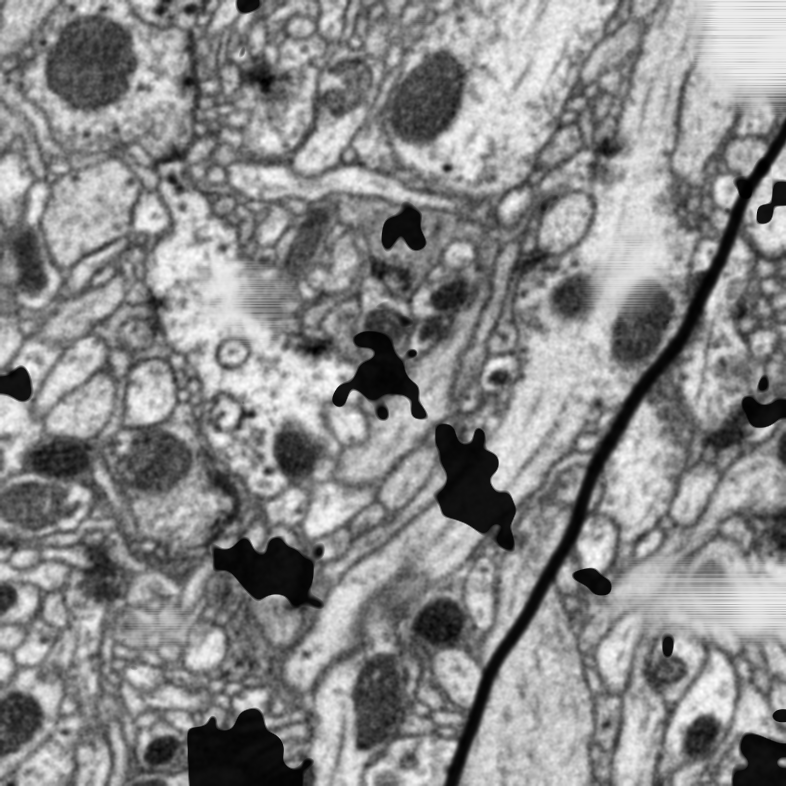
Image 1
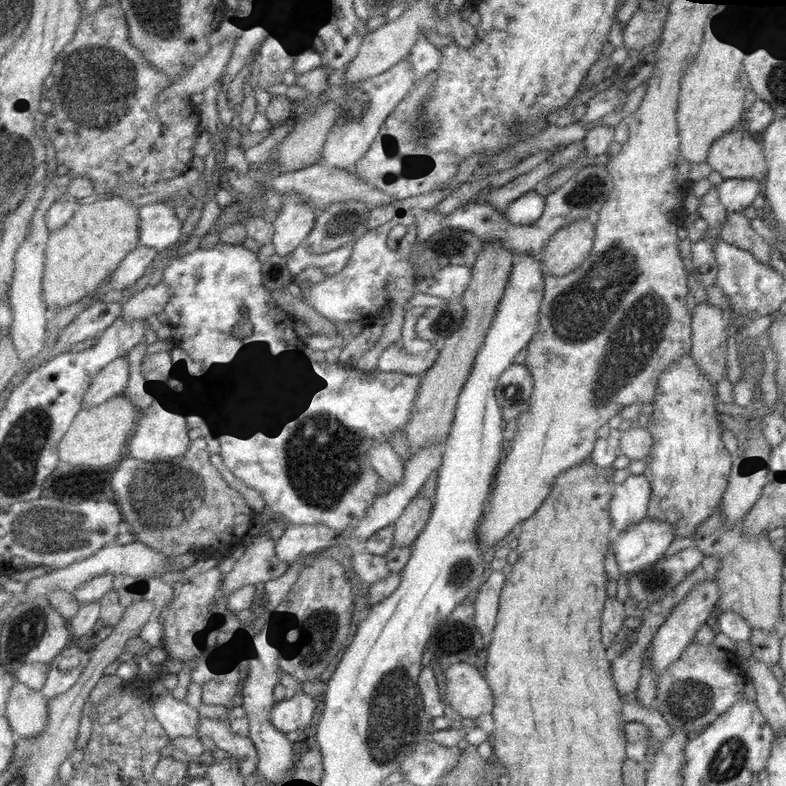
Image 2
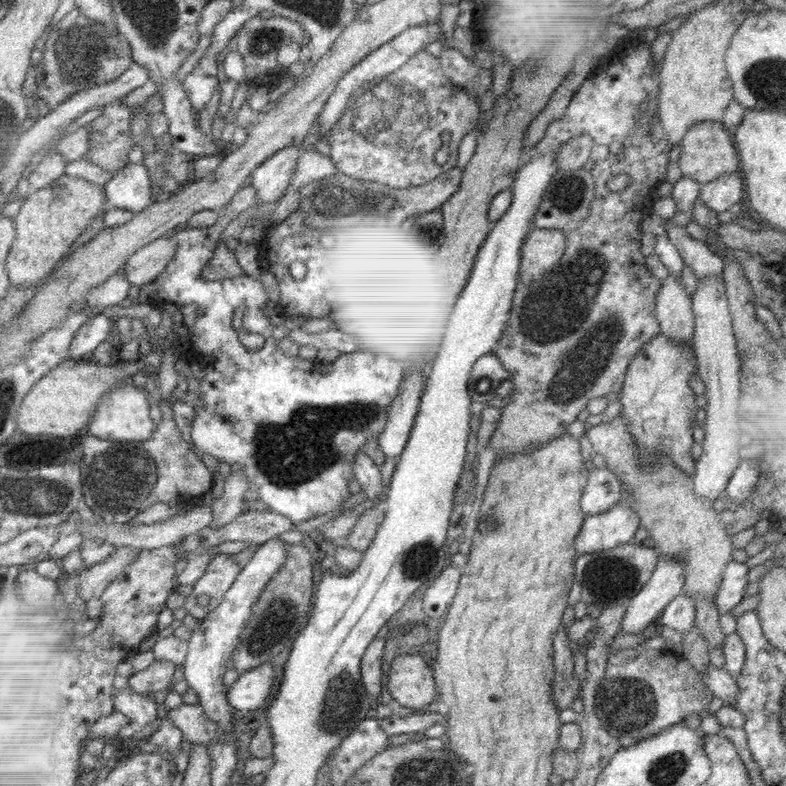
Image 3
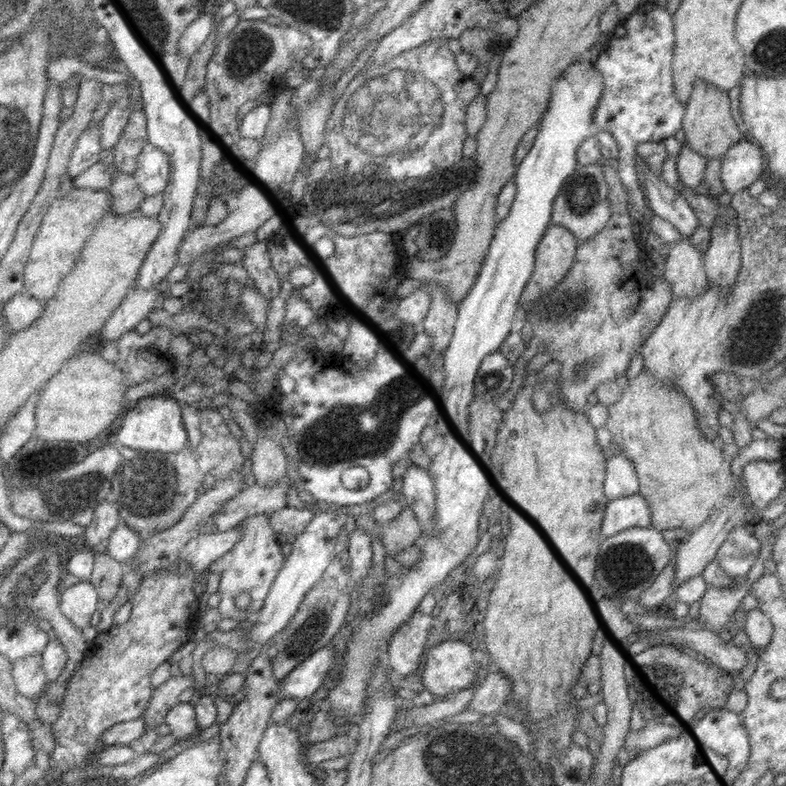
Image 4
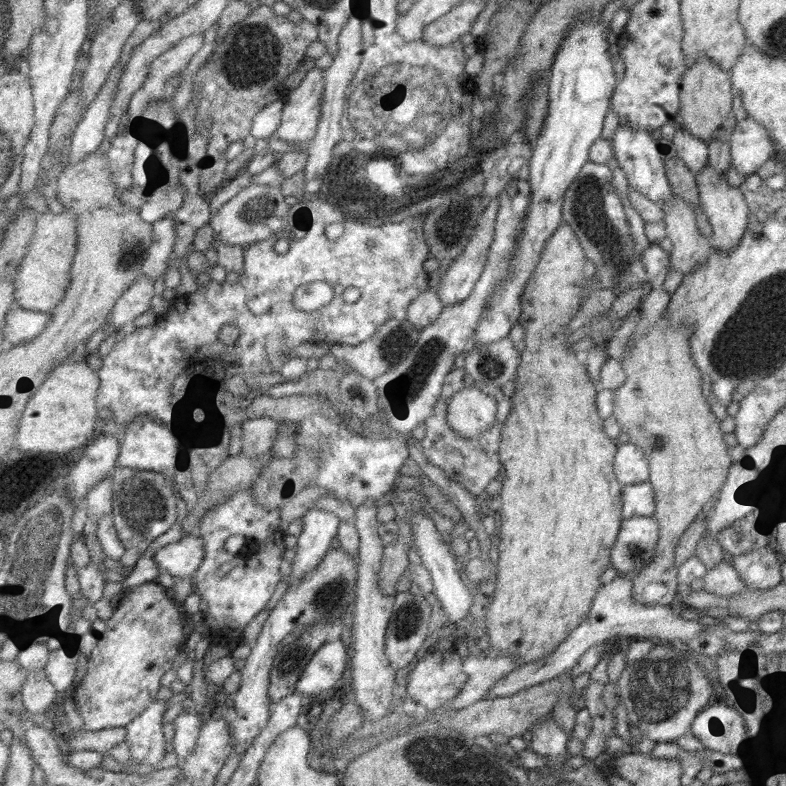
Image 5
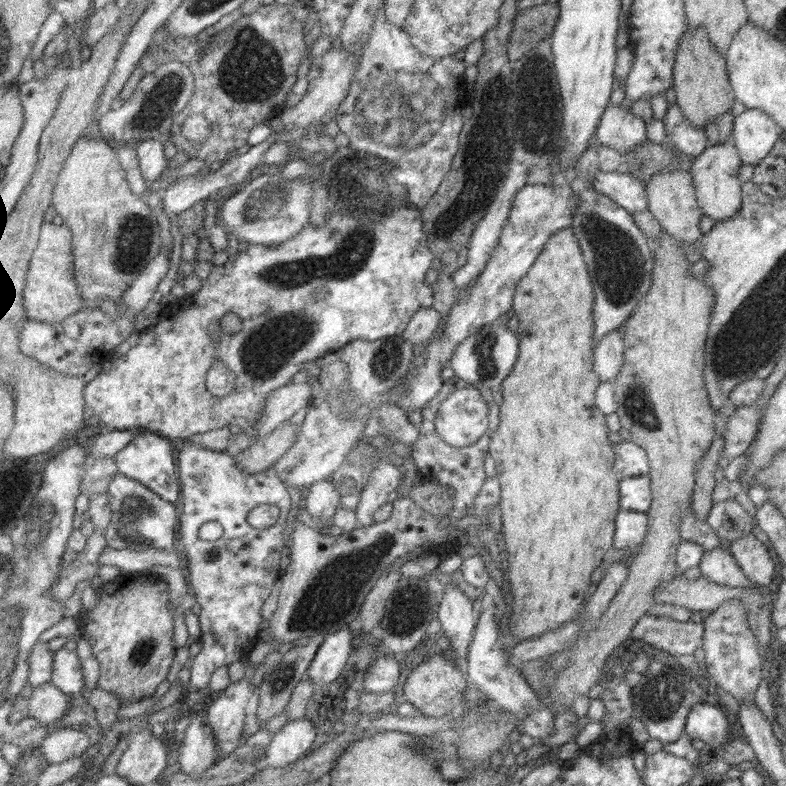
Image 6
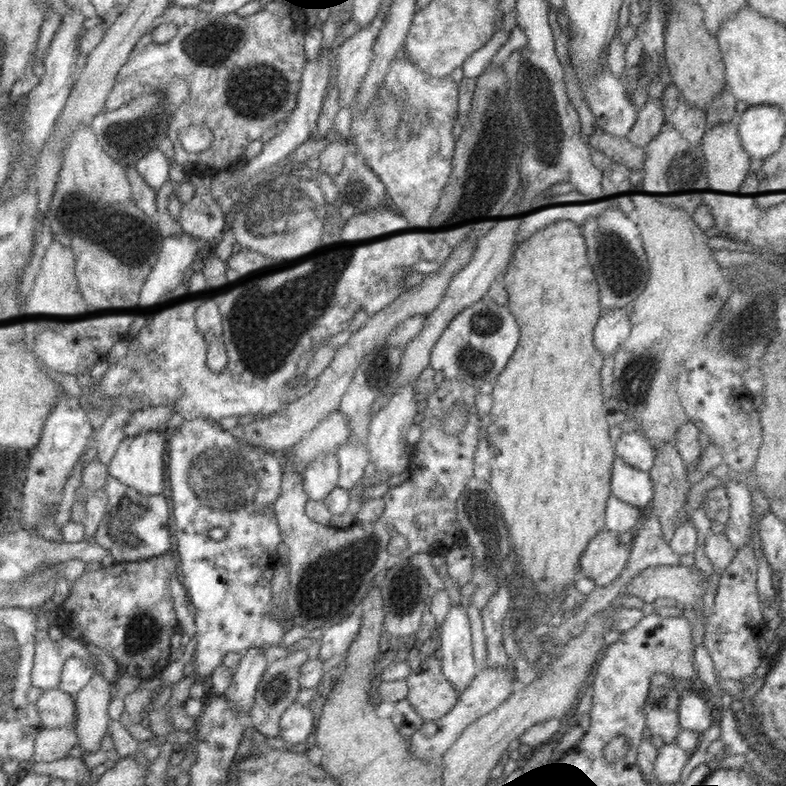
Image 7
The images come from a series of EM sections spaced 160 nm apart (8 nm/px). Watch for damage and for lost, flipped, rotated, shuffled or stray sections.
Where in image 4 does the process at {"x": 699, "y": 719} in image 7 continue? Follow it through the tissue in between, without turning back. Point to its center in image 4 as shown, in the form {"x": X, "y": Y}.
{"x": 722, "y": 732}

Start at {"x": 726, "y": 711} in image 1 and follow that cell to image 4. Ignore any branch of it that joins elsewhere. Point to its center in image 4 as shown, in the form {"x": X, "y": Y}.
{"x": 692, "y": 755}

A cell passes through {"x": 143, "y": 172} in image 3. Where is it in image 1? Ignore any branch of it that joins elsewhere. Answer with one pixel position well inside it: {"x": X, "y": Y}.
{"x": 152, "y": 216}

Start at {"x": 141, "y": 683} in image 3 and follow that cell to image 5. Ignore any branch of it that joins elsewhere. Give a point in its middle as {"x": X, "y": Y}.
{"x": 146, "y": 735}

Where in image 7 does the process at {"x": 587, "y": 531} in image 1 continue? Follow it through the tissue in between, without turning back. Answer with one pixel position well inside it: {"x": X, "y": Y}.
{"x": 630, "y": 485}

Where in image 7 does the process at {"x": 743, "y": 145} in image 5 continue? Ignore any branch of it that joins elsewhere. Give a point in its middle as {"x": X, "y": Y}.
{"x": 762, "y": 129}

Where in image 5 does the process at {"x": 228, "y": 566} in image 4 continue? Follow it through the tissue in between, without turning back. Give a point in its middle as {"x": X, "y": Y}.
{"x": 235, "y": 599}

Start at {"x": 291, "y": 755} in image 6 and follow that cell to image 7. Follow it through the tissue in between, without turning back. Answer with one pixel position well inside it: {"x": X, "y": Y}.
{"x": 299, "y": 722}

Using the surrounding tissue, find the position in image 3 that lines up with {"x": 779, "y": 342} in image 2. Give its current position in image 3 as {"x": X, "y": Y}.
{"x": 745, "y": 350}

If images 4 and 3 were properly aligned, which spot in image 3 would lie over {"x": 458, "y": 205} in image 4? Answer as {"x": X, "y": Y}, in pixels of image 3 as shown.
{"x": 453, "y": 208}

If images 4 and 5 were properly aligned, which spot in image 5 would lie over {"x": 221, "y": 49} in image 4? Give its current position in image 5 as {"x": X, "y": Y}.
{"x": 231, "y": 41}

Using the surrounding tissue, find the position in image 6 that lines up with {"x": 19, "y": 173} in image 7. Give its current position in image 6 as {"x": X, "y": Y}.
{"x": 18, "y": 166}

